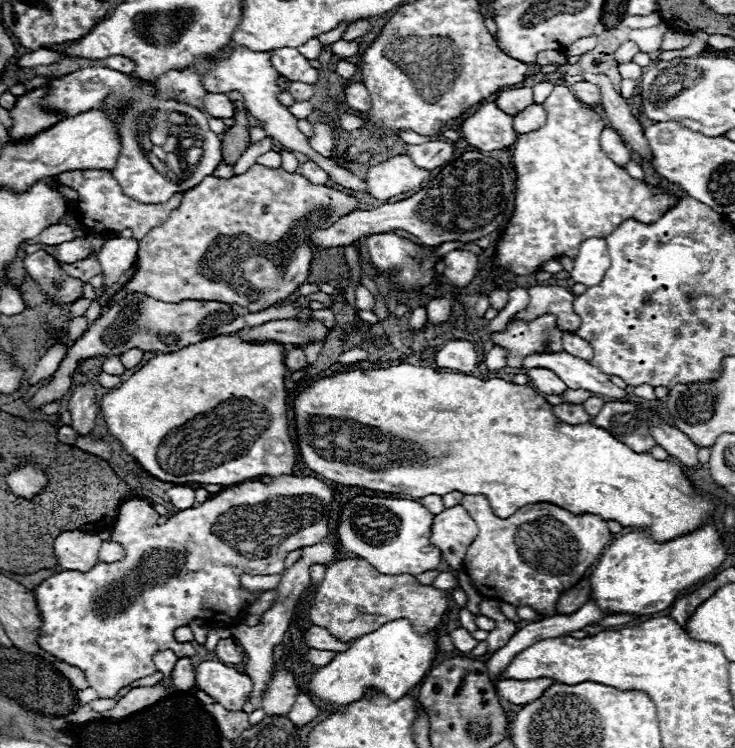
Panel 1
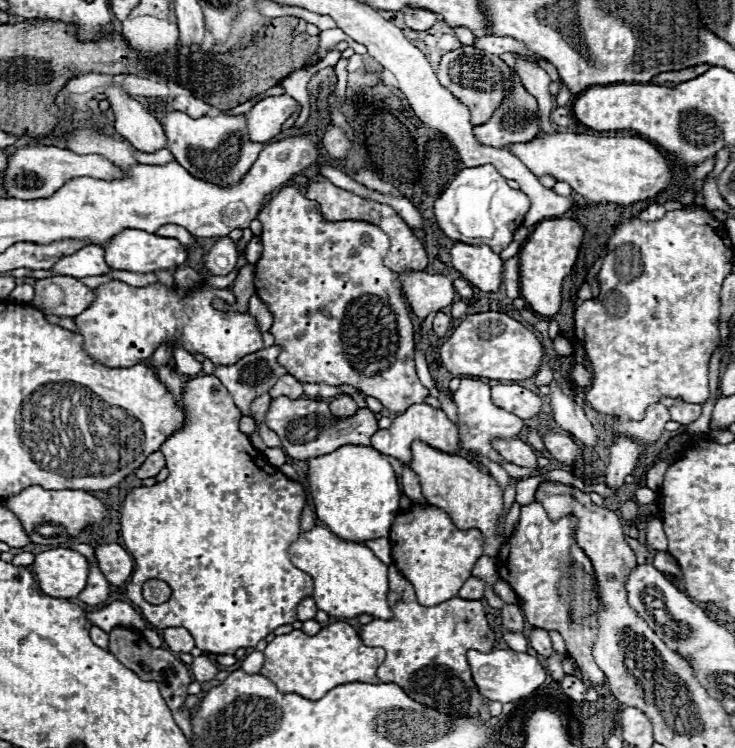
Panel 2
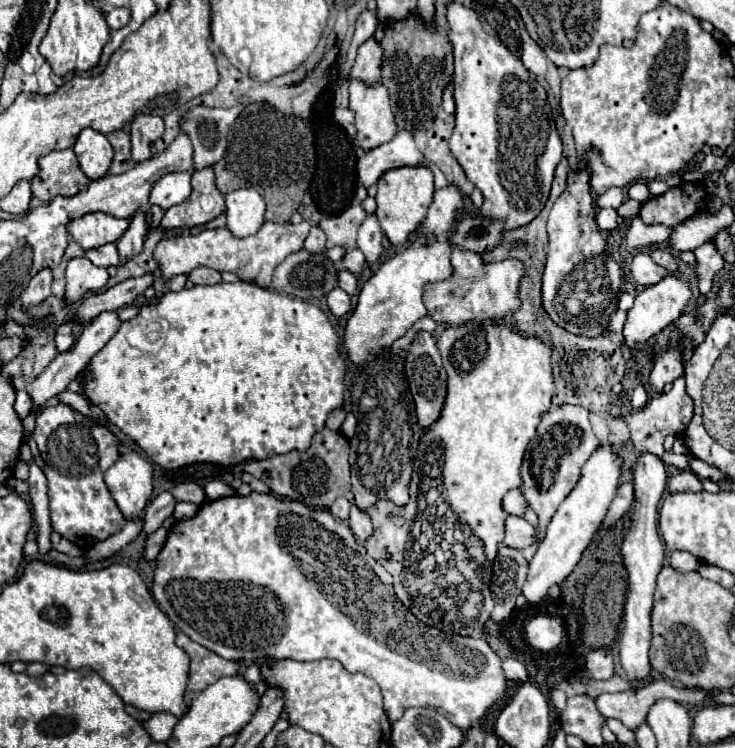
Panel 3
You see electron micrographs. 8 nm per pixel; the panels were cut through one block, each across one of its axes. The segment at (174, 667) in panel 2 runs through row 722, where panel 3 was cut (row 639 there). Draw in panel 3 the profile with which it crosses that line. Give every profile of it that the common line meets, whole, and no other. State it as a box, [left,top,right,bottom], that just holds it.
[176,632,240,692]

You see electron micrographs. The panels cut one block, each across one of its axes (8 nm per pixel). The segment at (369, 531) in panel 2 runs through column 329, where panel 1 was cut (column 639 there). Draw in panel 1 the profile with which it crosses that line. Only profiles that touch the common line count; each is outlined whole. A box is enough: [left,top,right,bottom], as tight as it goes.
[294,364,714,540]

